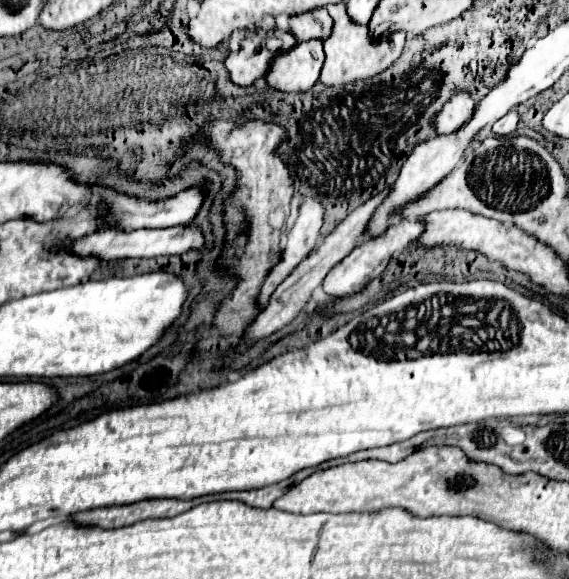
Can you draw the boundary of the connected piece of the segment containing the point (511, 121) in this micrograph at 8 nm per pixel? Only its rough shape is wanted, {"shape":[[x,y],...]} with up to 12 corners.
{"shape":[[508,111],[498,119],[492,131],[498,137],[514,135],[518,129],[518,113]]}

